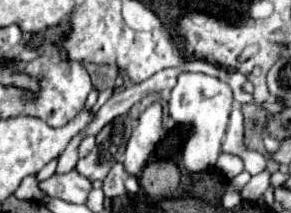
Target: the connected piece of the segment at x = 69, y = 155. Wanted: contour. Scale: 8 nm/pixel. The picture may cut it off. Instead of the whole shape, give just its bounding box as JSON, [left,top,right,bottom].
[57,134,83,172]

